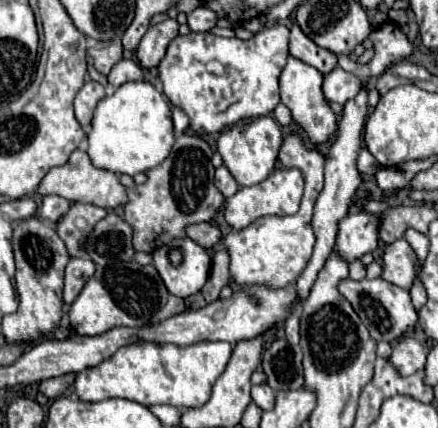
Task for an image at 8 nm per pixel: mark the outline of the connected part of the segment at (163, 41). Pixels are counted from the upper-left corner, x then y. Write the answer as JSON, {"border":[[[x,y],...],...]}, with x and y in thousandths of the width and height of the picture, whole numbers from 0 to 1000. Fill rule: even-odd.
{"border":[[[384,42],[356,61],[342,61],[338,75],[324,84],[311,136],[324,159],[356,159],[365,140],[379,126],[384,103],[406,84],[406,51],[397,42]]]}

